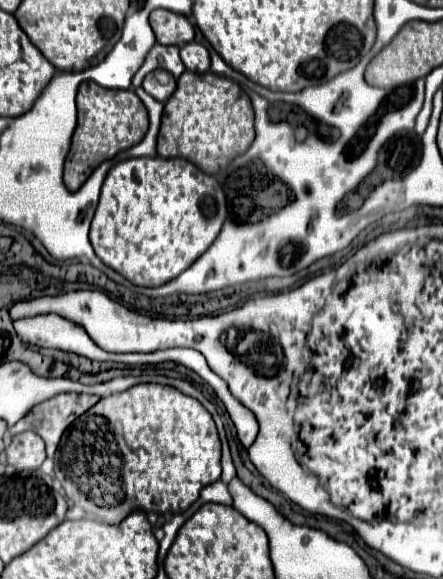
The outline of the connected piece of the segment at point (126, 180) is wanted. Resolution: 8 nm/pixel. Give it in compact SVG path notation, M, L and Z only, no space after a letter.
M130 158L110 168L90 228L96 256L136 286L160 286L184 272L218 236L228 216L226 198L214 176L204 174L184 158Z

